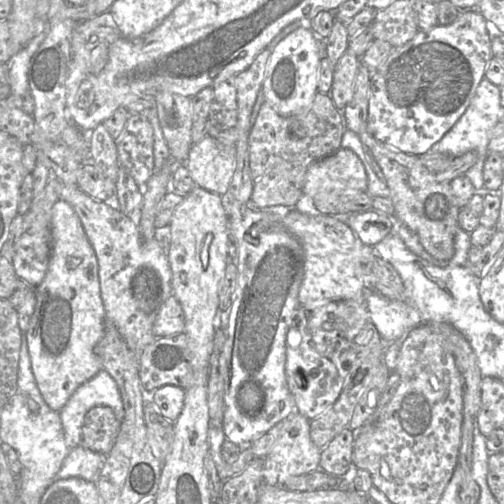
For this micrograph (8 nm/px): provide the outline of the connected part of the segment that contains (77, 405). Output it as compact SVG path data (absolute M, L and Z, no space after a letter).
M104 369L80 385L59 412L65 443L69 449L81 444L85 414L96 406L110 407L118 421L122 421L124 417L118 386Z

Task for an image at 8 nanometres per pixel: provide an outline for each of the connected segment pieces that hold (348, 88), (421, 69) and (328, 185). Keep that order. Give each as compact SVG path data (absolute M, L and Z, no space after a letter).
M347 49L334 66L332 87L328 94L339 110L343 110L352 99L354 81L360 64L360 58Z
M467 9L467 10L461 11L459 16L456 18L456 20L453 23L451 23L450 25L437 24L436 26L434 26L433 28L431 28L428 31L423 31L423 30L419 29L418 32L416 33L416 35L409 42L405 43L404 45L402 45L400 47L394 48L394 50L390 53L390 55L386 58L386 60L377 69L375 69L372 72L372 75L370 78L370 94L369 94L368 120L367 120L367 130L366 131L368 131L376 140L388 145L389 147L391 147L393 149L402 151L404 153L417 155L417 156L421 156L423 154L428 153L430 151L431 147L436 142L441 140L442 137L455 125L455 123L460 119L460 117L464 114L464 112L470 105L473 97L476 94L476 90L477 90L481 80L485 76L485 71L489 64L489 61L493 58L492 52L491 52L491 40L495 34L503 34L503 33L498 33L497 27L492 22L487 21L484 18L484 16L477 9Z
M340 147L308 167L301 190L303 195L313 198L323 192L366 191L367 185L362 161L351 149Z

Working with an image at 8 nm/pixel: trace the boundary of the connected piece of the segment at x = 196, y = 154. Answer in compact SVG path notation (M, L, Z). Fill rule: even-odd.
M206 135L198 143L192 144L185 166L196 186L222 196L230 187L236 167L235 155L235 145L225 145L215 138Z

